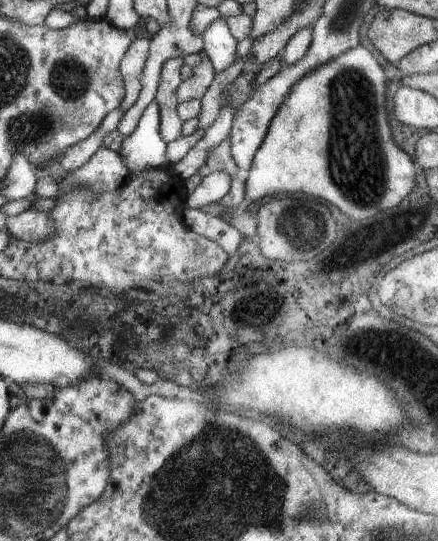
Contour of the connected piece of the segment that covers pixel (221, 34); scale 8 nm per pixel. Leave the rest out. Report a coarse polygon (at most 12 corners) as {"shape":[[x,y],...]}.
{"shape":[[223,17],[200,33],[215,74],[235,61],[237,41]]}

